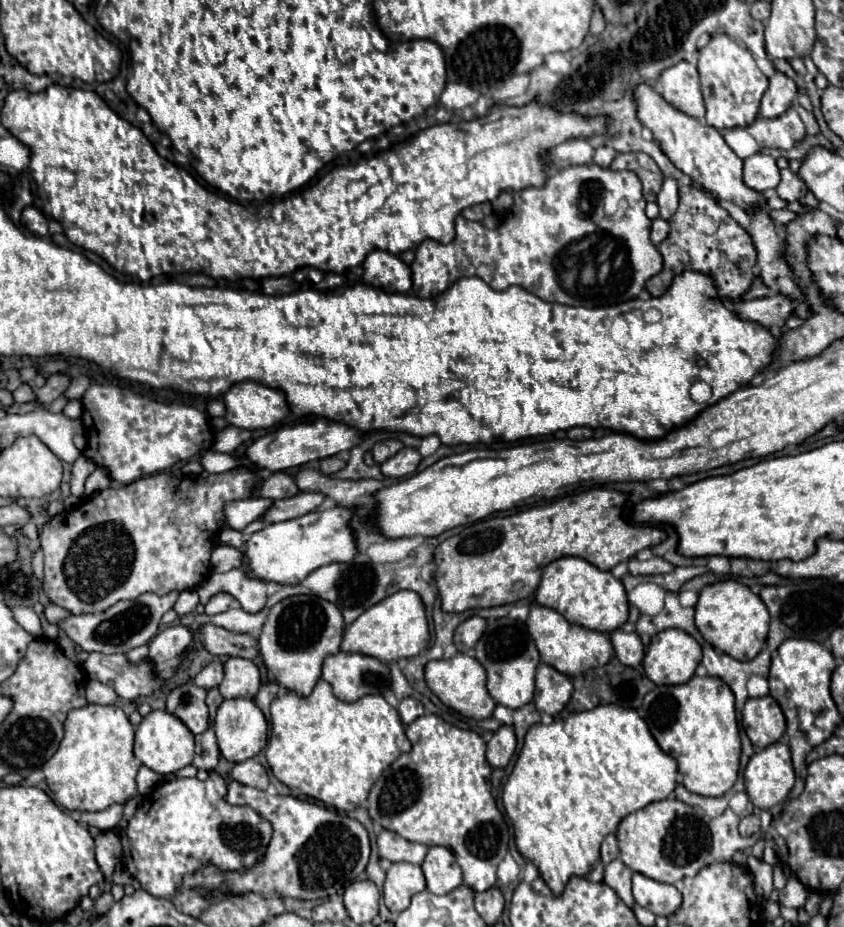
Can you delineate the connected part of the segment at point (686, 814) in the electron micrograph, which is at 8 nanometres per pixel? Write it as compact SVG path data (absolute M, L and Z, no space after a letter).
M665 798L653 802L621 820L617 830L621 860L633 870L657 882L675 884L685 876L695 876L709 864L711 832L707 824L697 820L695 808L679 802L677 798Z

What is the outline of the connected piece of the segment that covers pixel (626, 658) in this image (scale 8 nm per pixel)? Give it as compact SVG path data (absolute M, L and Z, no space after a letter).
M615 630L611 634L611 644L615 648L615 656L625 664L625 666L637 666L641 660L643 660L643 654L645 654L645 648L643 648L643 642L641 638L631 632L623 632L623 630Z

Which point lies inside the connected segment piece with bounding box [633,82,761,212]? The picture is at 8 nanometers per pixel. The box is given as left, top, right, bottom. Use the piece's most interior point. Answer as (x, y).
(699, 151)

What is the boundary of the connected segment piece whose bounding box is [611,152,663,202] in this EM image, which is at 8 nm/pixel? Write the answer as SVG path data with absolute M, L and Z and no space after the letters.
M627 152L617 154L617 158L611 162L611 170L631 170L639 176L643 184L643 196L647 202L655 202L657 192L663 184L663 174L655 160L643 152Z

